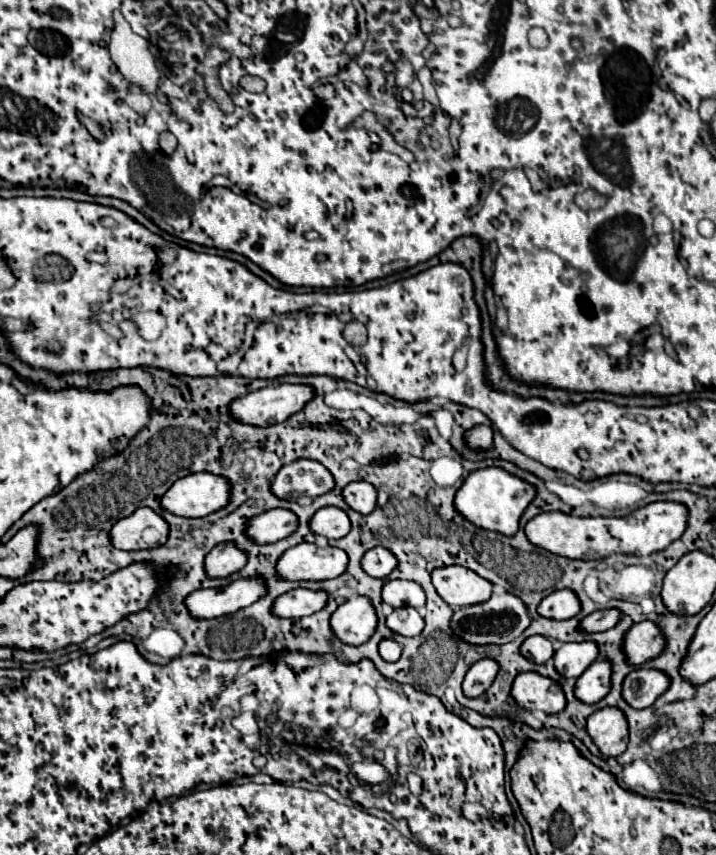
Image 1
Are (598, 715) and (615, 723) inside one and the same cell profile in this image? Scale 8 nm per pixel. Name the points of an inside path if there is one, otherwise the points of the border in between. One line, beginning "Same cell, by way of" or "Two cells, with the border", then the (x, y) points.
Same cell, by way of (609, 717)

